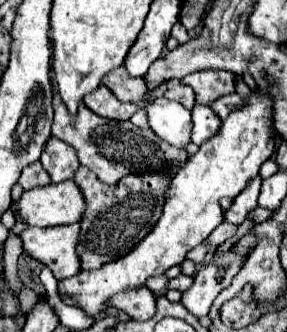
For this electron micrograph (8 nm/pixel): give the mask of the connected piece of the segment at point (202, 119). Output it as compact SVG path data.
M195 105L191 141L201 145L201 143L209 141L209 137L213 137L213 133L217 133L217 129L221 129L221 119L217 117L217 113L213 113L207 105Z

